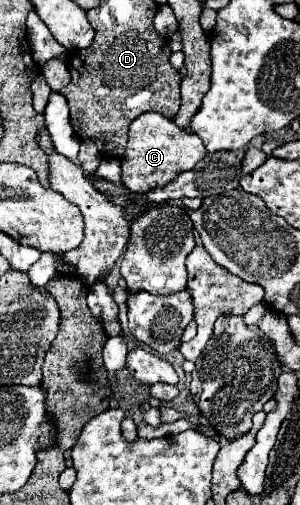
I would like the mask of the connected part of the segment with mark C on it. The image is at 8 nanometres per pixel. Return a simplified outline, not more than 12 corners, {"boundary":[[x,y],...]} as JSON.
{"boundary":[[160,113],[130,125],[122,183],[162,187],[204,159],[196,133]]}

